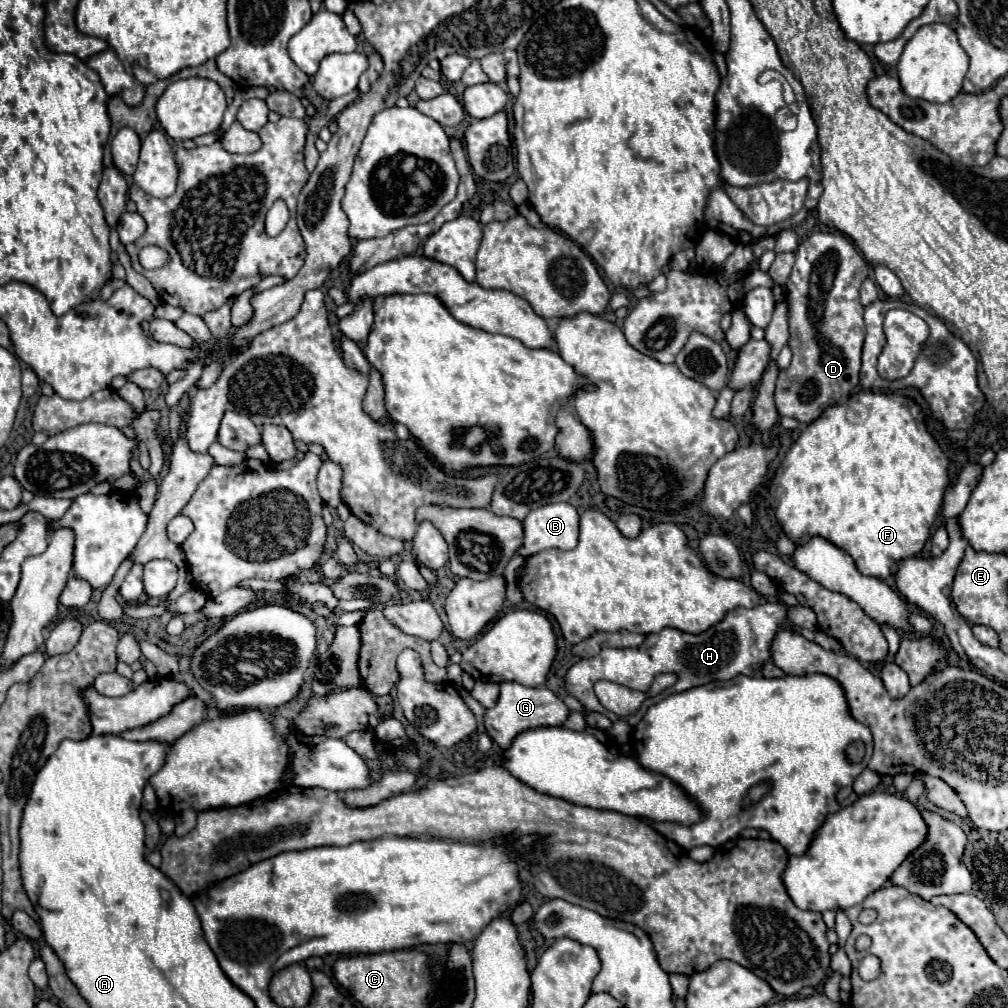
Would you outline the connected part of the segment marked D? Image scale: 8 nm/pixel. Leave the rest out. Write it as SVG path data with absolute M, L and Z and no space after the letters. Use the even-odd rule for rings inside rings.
M812 233L794 255L796 261L784 287L792 363L778 375L774 401L782 417L812 423L824 407L842 403L858 385L860 351L866 337L858 289L868 277L868 263L842 233Z

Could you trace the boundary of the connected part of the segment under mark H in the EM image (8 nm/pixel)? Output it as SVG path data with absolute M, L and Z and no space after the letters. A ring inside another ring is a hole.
M764 603L756 607L736 607L724 615L722 621L712 625L708 631L702 631L698 635L680 631L680 629L662 629L660 633L646 635L646 641L636 649L604 649L596 657L580 659L566 671L566 691L576 697L584 711L570 711L568 719L562 727L572 731L584 731L586 727L586 715L588 713L602 713L610 721L618 721L618 717L604 709L600 701L594 695L594 683L596 681L612 681L618 685L624 685L628 689L640 689L648 691L654 677L660 673L674 673L678 675L678 681L668 689L664 695L682 693L692 687L718 683L734 679L736 675L758 675L762 665L770 659L770 643L774 635L778 633L780 625L786 621L786 605L782 603Z

